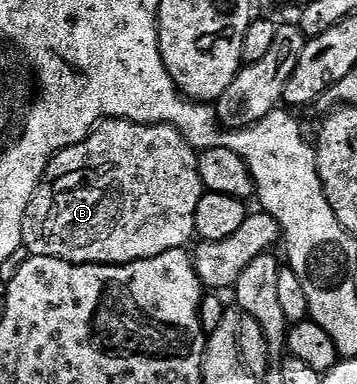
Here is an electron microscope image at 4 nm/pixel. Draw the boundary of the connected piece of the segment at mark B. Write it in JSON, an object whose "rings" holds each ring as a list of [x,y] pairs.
{"rings":[[[114,119],[100,121],[84,141],[62,149],[47,164],[43,180],[36,187],[23,220],[23,249],[33,257],[52,257],[72,261],[74,265],[128,265],[134,261],[144,261],[165,251],[190,246],[190,241],[195,237],[197,203],[201,203],[204,192],[203,180],[199,174],[199,153],[192,149],[189,142],[172,125],[138,125],[132,121]]]}

